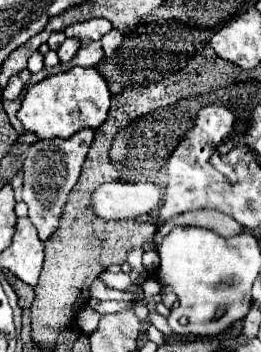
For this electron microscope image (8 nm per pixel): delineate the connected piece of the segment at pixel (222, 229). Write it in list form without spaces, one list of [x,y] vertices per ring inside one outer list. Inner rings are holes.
[[[187,211],[183,215],[177,215],[173,219],[169,219],[165,225],[161,225],[153,237],[153,245],[157,247],[159,241],[163,241],[163,237],[175,227],[175,225],[191,225],[191,227],[207,227],[211,231],[215,231],[217,235],[223,235],[223,237],[233,237],[233,235],[239,235],[241,233],[241,225],[227,217],[225,213],[219,213],[219,211]]]

